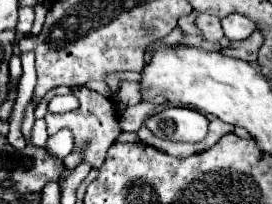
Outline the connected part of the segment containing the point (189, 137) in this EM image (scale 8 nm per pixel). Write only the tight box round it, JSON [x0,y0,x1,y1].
[145,107,209,143]

